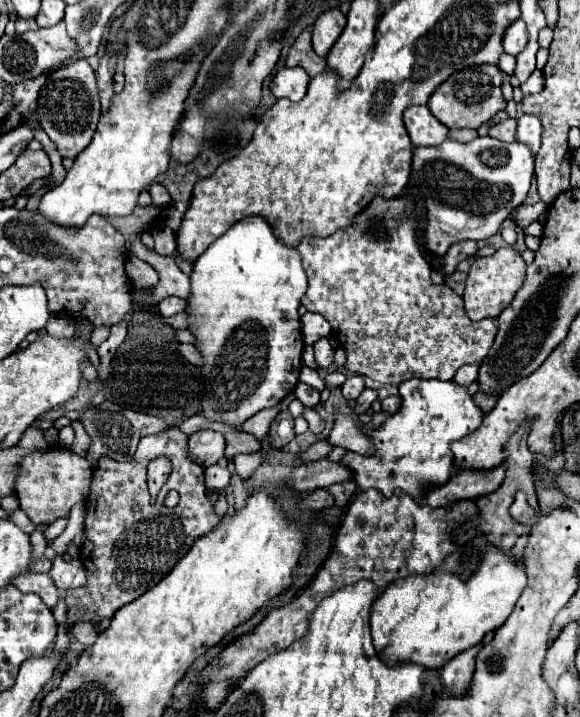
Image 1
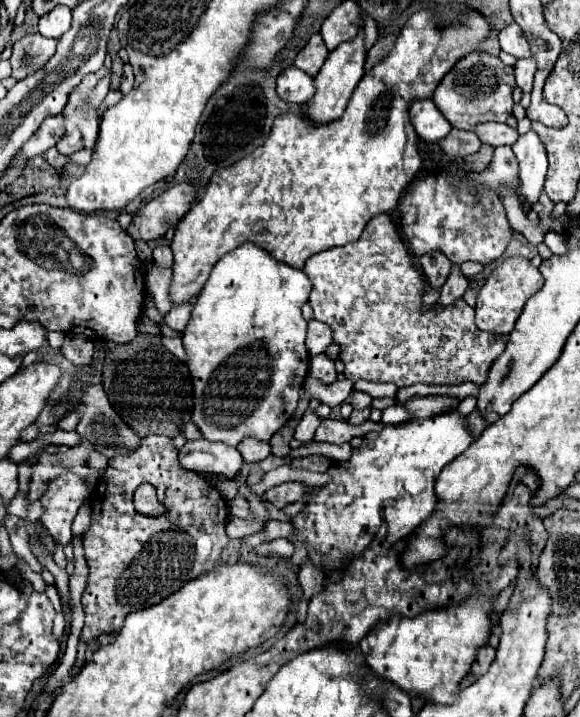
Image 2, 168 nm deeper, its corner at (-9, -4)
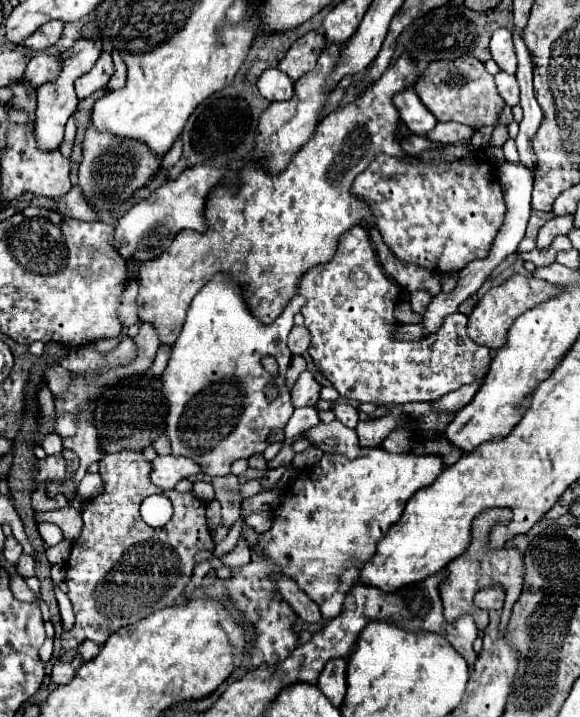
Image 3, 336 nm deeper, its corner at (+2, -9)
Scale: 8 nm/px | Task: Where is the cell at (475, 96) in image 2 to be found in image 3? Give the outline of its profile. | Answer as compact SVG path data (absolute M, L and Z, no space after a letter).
M456 57L452 61L428 65L414 85L414 91L438 121L456 121L470 125L472 129L494 127L504 109L504 99L494 85L494 75L490 75L476 57Z

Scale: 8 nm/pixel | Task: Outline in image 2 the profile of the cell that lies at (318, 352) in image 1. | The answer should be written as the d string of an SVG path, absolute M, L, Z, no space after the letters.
M319 354L311 358L311 366L309 366L309 376L321 380L323 384L333 384L337 378L333 360L327 354Z

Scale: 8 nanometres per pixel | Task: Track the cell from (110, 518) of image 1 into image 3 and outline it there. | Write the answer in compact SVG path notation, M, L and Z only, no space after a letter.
M124 449L120 453L106 453L100 459L100 477L104 481L104 491L94 499L86 501L82 507L84 529L80 537L72 545L70 559L66 563L66 583L68 583L68 597L74 607L76 623L70 631L62 633L62 647L78 649L86 639L94 641L96 645L104 645L106 639L116 633L120 627L136 623L138 619L162 609L170 607L180 601L184 595L192 571L196 565L196 555L200 551L214 551L214 543L208 529L206 519L206 503L192 493L178 493L178 491L164 491L164 495L174 505L174 515L164 527L150 527L140 517L140 503L154 493L162 493L150 481L152 463L144 457L142 451Z

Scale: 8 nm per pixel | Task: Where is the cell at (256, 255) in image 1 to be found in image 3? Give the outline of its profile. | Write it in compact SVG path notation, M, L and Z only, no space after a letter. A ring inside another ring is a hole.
M216 273L192 299L182 333L172 345L170 361L162 373L164 395L168 401L168 421L166 435L172 443L172 455L186 455L202 465L202 471L208 475L226 475L234 459L248 459L256 453L262 453L270 443L284 441L284 425L294 413L290 401L290 391L284 385L286 369L292 361L292 353L286 345L290 329L294 327L294 315L306 303L304 297L294 295L284 311L272 323L262 323L250 309L244 297L244 285L236 281L230 273ZM272 355L278 361L278 377L272 377L264 367L262 359ZM276 385L278 397L274 401L266 399L266 387Z

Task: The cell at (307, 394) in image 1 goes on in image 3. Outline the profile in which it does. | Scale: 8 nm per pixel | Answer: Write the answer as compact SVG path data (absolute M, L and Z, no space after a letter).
M286 443L286 445L278 451L278 455L274 457L274 461L272 461L272 463L268 463L268 469L278 467L278 465L284 465L284 463L290 463L292 459L294 459L294 449L292 449L292 445L290 445L290 443Z

